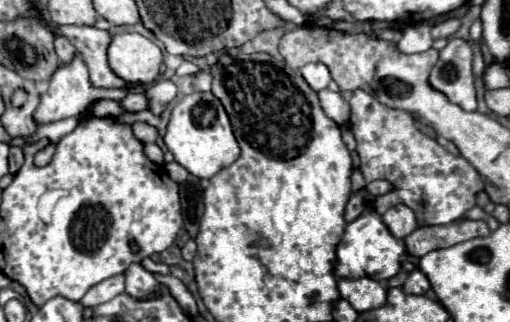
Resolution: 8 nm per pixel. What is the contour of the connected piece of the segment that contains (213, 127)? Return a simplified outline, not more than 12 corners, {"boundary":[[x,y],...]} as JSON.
{"boundary":[[211,92],[171,112],[165,146],[197,178],[213,178],[241,150]]}

